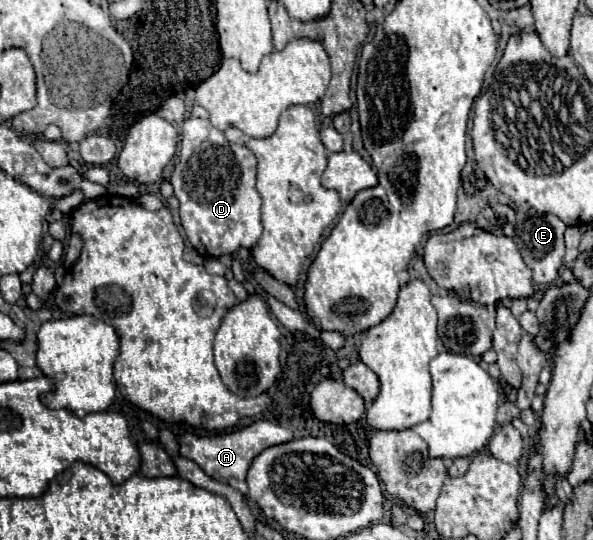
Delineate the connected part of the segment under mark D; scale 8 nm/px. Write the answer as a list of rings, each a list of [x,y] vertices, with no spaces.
[[[186,118],[182,148],[170,184],[180,200],[180,220],[190,244],[202,254],[218,258],[238,248],[252,248],[262,234],[260,196],[256,190],[256,158],[240,144],[230,144],[210,120]]]

